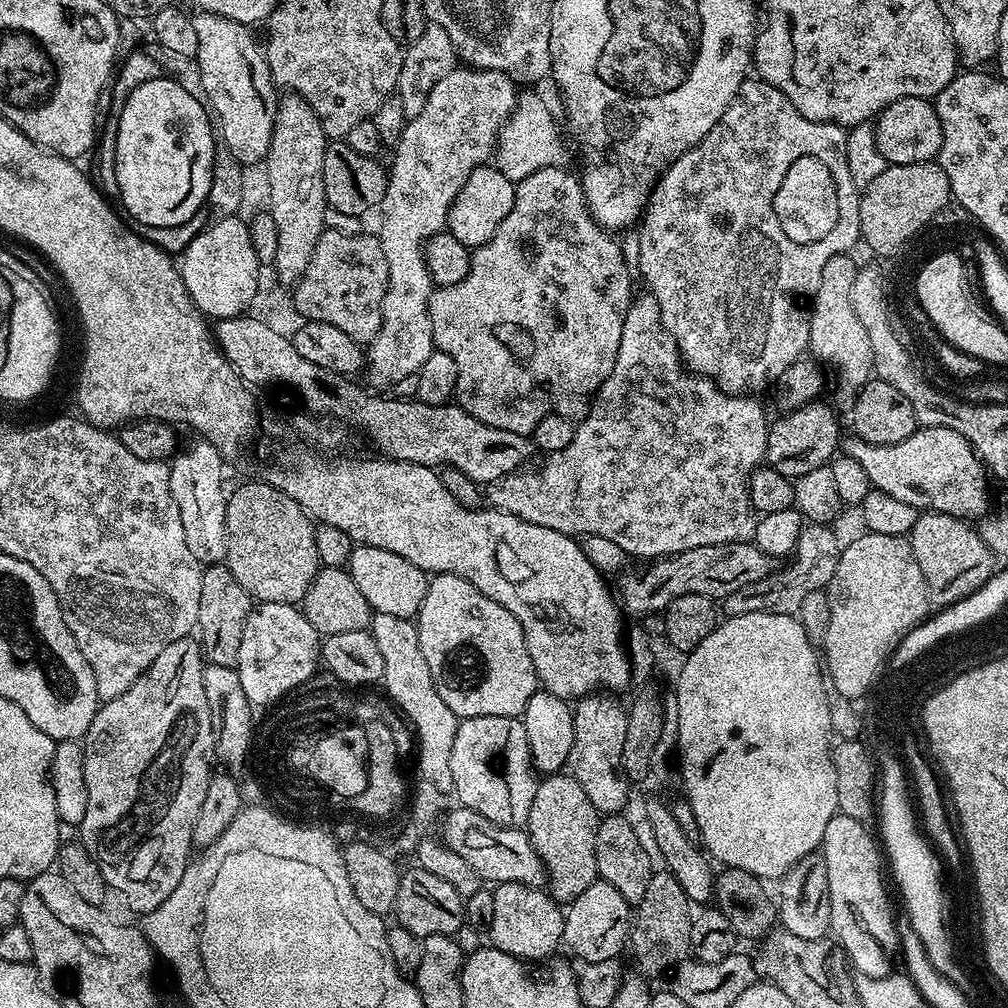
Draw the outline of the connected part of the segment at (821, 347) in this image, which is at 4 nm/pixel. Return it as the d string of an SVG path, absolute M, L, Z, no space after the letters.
M845 254L830 258L830 262L826 262L816 295L810 301L812 317L808 339L811 355L821 365L833 364L837 368L836 380L840 383L840 389L837 390L836 396L847 402L856 398L873 375L870 334L866 334L862 322L858 322L851 302L851 291L854 290L854 278L858 271L858 264L855 264L852 258L851 255Z

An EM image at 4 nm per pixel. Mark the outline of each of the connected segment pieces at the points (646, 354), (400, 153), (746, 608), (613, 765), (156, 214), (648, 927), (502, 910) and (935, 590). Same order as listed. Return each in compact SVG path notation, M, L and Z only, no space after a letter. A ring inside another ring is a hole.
M651 294L643 295L637 295L628 308L622 324L622 342L618 346L618 358L614 358L614 370L604 379L604 385L596 393L592 407L588 409L588 415L576 424L574 442L570 442L566 450L547 453L543 457L544 465L541 468L528 466L490 482L486 485L486 500L491 507L506 514L514 514L534 526L546 526L550 530L558 530L573 538L585 536L610 538L610 542L618 542L618 546L622 546L622 550L627 552L629 557L659 558L673 556L686 550L698 550L698 546L727 544L739 537L736 535L743 530L744 523L748 520L748 512L750 513L748 484L751 474L765 463L770 420L764 417L764 408L756 401L759 399L748 394L724 392L708 376L698 376L689 370L680 359L676 340L662 322L658 302Z
M458 66L433 86L426 99L426 106L417 117L407 121L394 145L396 157L392 160L392 168L390 164L386 194L379 206L382 213L379 238L382 254L386 254L388 289L386 298L382 298L382 326L366 348L367 383L373 389L388 390L384 388L390 387L391 384L400 384L403 380L411 381L422 362L426 362L426 358L430 358L434 350L428 313L434 285L428 263L424 260L424 245L431 236L447 229L450 206L458 198L462 186L466 186L472 171L485 167L493 159L496 139L500 137L502 126L516 108L517 95L517 81L505 72Z
M805 523L800 529L795 551L792 552L788 565L784 569L774 570L771 575L738 590L734 594L723 597L722 612L725 617L738 614L786 614L796 616L802 606L802 598L806 594L827 589L830 578L834 578L834 570L838 570L838 558L842 540L832 533L833 529L826 524Z
M608 694L581 696L575 701L572 717L574 718L574 746L570 750L567 767L578 786L586 790L586 798L594 802L601 814L620 814L628 804L629 781L626 779L620 759L622 746L626 742L628 713L625 705L608 697Z
M161 74L155 80L142 83L126 98L118 118L116 177L119 203L124 203L135 223L166 227L182 225L188 218L193 218L196 211L203 209L209 199L211 166L217 143L214 120L206 104L184 90L175 78Z
M667 870L653 872L650 886L646 886L646 894L642 894L642 902L635 905L630 920L630 952L632 948L636 964L640 967L637 969L643 975L655 978L664 971L667 973L689 955L693 915L693 905L672 873Z
M506 882L492 888L494 894L494 918L490 918L490 926L486 930L491 947L502 950L519 960L544 962L557 955L556 947L561 947L564 939L565 909L543 887L526 886L522 882Z
M921 511L907 538L914 550L918 570L926 582L929 605L937 609L956 604L962 598L974 594L997 571L998 561L992 551L982 542L979 531L972 528L967 519L941 512Z

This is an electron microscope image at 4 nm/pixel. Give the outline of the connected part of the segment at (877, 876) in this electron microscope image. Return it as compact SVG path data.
M837 815L826 826L822 854L826 858L826 874L830 878L831 931L844 950L845 957L861 976L882 978L893 975L892 959L898 956L898 920L892 917L892 904L888 901L888 888L884 885L886 868L882 862L882 848L877 837L868 833L869 825L863 820Z

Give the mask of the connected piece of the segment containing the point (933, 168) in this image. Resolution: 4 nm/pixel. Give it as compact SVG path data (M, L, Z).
M939 163L889 164L886 170L882 170L882 174L878 174L878 178L874 178L874 182L867 184L860 192L860 239L863 247L868 247L876 256L892 256L896 251L899 253L912 239L916 228L930 222L934 214L950 199L950 182L940 169Z

